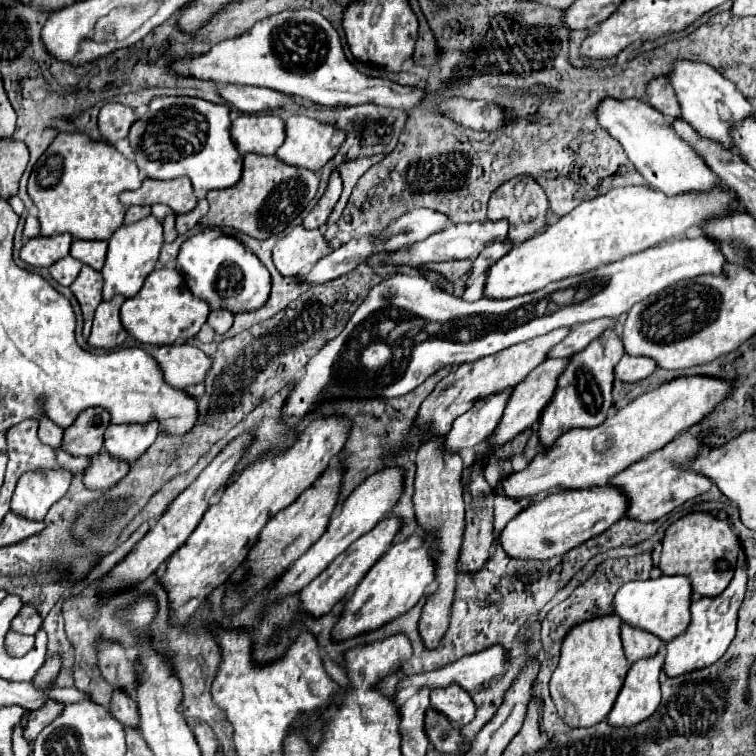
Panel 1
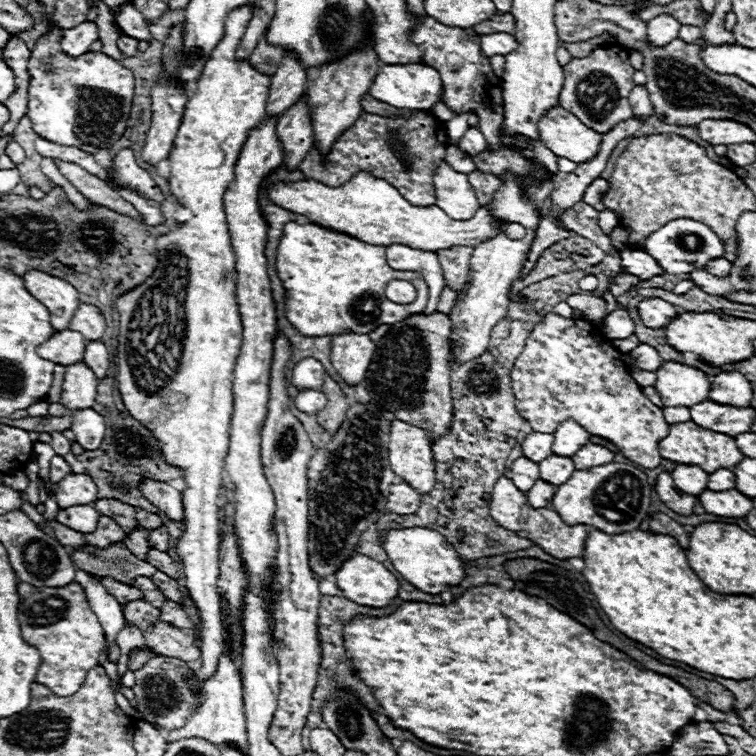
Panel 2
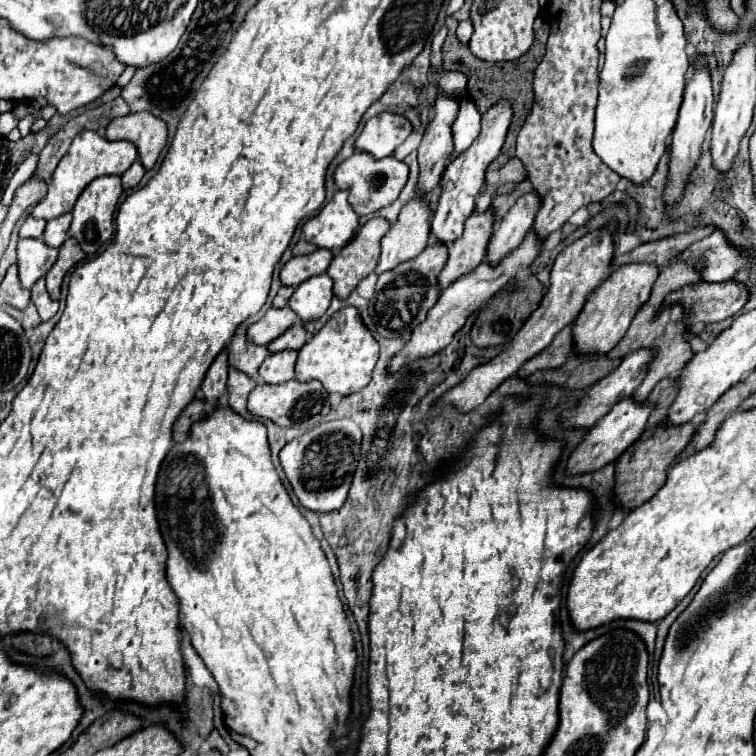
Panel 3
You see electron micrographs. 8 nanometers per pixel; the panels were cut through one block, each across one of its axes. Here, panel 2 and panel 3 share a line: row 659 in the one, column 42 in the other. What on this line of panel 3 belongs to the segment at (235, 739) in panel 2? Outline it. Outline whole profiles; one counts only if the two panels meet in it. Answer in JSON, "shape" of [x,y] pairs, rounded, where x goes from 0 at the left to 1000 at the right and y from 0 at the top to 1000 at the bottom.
{"shape":[[[37,286],[32,291],[32,296],[26,299],[26,312],[37,312],[37,315],[56,315],[61,294],[58,291],[48,291],[42,286]]]}

